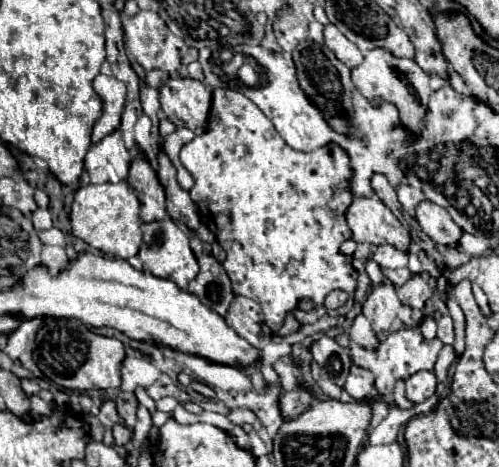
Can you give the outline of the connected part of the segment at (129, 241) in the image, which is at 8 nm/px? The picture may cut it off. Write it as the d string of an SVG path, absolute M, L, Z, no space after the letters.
M128 181L118 183L102 183L102 185L84 185L76 191L72 211L70 211L72 233L86 241L88 245L116 255L120 259L128 259L138 253L144 235L144 221L140 219L140 203L130 189Z

